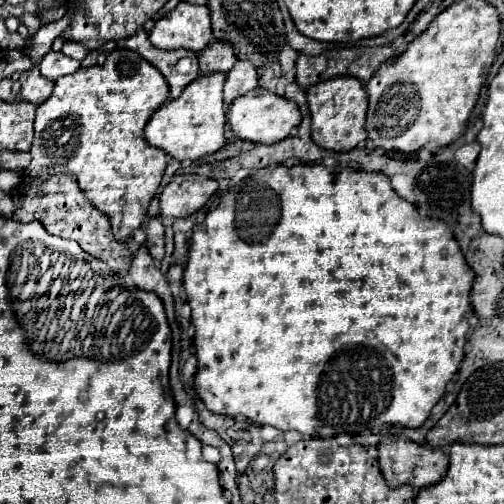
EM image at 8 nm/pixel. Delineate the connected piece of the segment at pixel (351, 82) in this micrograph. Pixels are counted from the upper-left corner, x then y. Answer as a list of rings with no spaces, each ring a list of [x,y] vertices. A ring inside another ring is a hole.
[[[332,78],[320,84],[314,84],[306,90],[308,106],[312,114],[312,140],[326,150],[350,152],[366,140],[366,108],[368,94],[358,78]]]

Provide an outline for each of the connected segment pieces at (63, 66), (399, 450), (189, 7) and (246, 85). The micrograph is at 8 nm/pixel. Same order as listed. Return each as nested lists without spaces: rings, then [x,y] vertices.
[[[48,52],[40,62],[40,74],[44,74],[44,78],[48,80],[56,80],[60,76],[74,74],[78,68],[80,68],[80,62],[64,56],[62,52]]]
[[[384,436],[378,444],[378,462],[388,486],[392,488],[402,484],[412,484],[412,488],[420,490],[440,482],[448,470],[448,456],[440,448],[420,446],[408,440],[406,436]]]
[[[180,2],[170,14],[154,24],[150,40],[160,50],[204,50],[212,40],[208,6]]]
[[[238,60],[236,66],[226,76],[224,102],[232,104],[236,98],[244,96],[246,92],[254,90],[256,86],[258,86],[258,78],[256,78],[256,68],[252,66],[252,62]]]

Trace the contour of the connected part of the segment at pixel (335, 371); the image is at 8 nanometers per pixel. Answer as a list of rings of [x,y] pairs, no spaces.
[[[298,164],[292,168],[272,166],[252,172],[256,176],[242,180],[240,188],[222,194],[218,208],[210,210],[202,224],[194,226],[188,262],[182,286],[192,308],[192,324],[196,328],[198,372],[194,390],[214,414],[246,416],[258,426],[274,426],[278,430],[296,430],[302,436],[332,438],[338,434],[378,432],[384,424],[402,424],[418,428],[430,416],[430,410],[446,394],[446,384],[458,372],[464,358],[468,334],[470,290],[474,270],[466,264],[464,254],[454,238],[454,230],[430,216],[420,216],[414,204],[396,196],[384,174],[350,170],[348,174],[332,174],[322,164]]]

